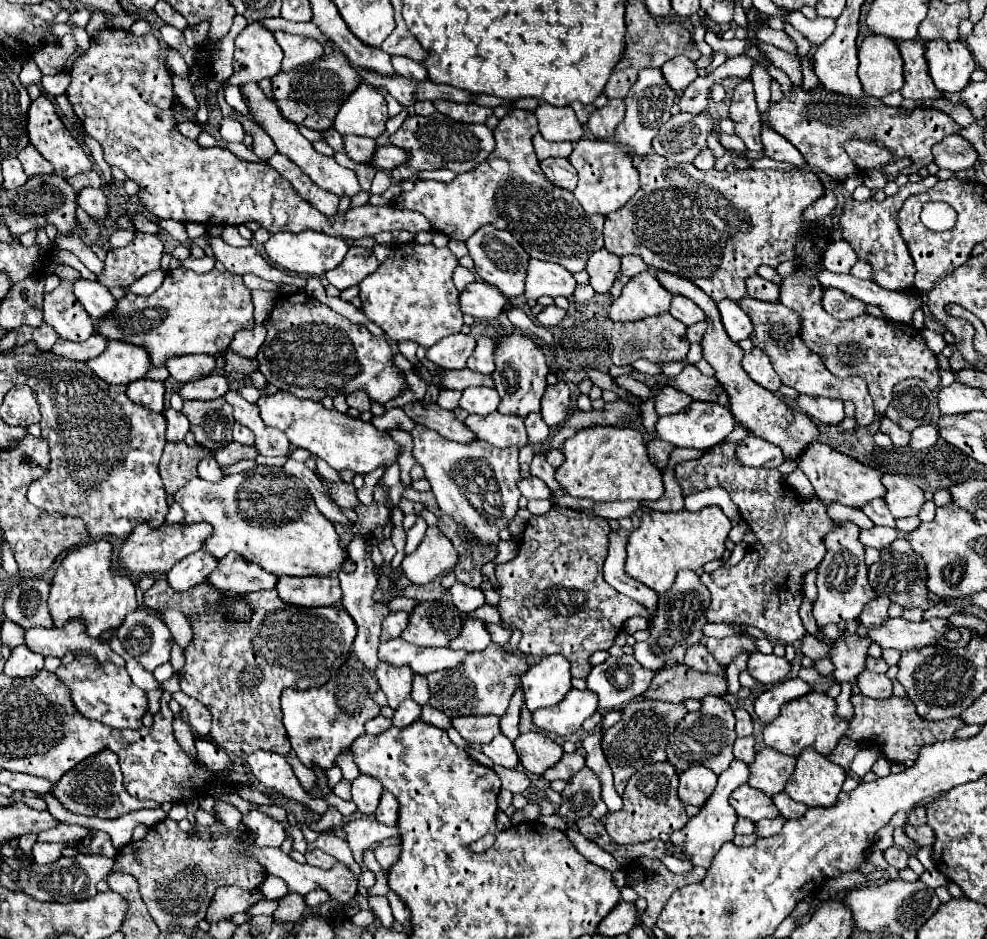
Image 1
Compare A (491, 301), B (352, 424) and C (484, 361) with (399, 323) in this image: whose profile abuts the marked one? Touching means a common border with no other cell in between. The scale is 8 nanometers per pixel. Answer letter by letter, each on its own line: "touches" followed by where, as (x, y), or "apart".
A: touches (459, 304)
B: apart
C: apart

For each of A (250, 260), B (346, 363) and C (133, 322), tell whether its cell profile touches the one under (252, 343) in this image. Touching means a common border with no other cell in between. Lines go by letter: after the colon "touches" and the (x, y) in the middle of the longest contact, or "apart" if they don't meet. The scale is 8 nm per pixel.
A: apart
B: touches (263, 341)
C: touches (239, 331)

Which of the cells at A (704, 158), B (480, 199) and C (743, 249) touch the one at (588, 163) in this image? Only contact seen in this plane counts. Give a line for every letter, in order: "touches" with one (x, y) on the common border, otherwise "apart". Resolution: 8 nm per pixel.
A: apart
B: touches (583, 207)
C: touches (634, 192)

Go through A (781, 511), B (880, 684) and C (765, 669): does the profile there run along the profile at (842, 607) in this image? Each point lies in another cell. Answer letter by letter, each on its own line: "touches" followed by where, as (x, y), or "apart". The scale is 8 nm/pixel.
A: touches (825, 546)
B: apart
C: apart

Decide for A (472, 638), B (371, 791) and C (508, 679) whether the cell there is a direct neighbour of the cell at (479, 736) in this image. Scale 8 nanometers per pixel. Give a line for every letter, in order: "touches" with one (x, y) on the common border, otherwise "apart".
A: apart
B: apart
C: touches (477, 714)

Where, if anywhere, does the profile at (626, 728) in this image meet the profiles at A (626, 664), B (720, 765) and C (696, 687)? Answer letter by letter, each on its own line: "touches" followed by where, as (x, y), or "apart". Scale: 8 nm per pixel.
A: touches (631, 701)
B: touches (670, 734)
C: touches (663, 700)

